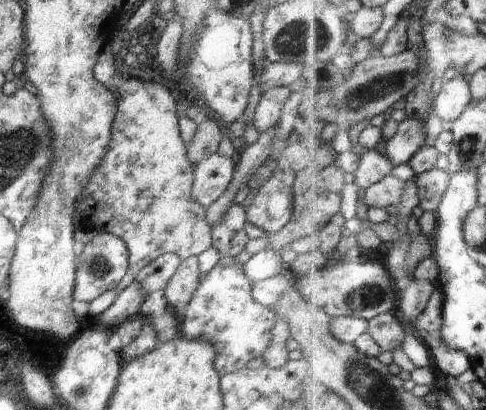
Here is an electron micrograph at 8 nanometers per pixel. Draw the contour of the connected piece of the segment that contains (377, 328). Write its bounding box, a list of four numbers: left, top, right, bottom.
[368,313,406,351]

